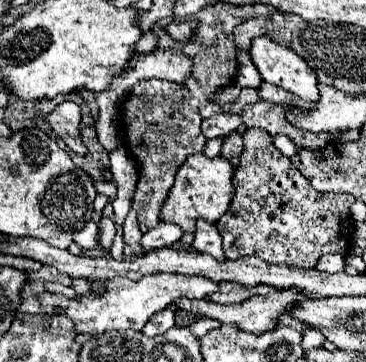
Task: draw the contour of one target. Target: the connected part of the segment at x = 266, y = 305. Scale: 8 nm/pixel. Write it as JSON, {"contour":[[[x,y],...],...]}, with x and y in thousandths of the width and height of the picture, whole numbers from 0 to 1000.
{"contour":[[[751,801],[751,807],[724,812],[724,818],[686,818],[680,829],[653,834],[653,840],[593,840],[593,834],[577,834],[577,829],[516,829],[516,823],[495,823],[495,829],[478,834],[478,845],[489,856],[527,862],[533,873],[587,878],[587,884],[604,884],[609,895],[648,895],[648,906],[669,912],[669,917],[719,923],[730,912],[746,912],[751,906],[751,884],[773,862],[790,862],[795,845],[806,845],[806,834],[822,834],[822,829],[828,823],[822,823],[822,812],[811,801]]]}

